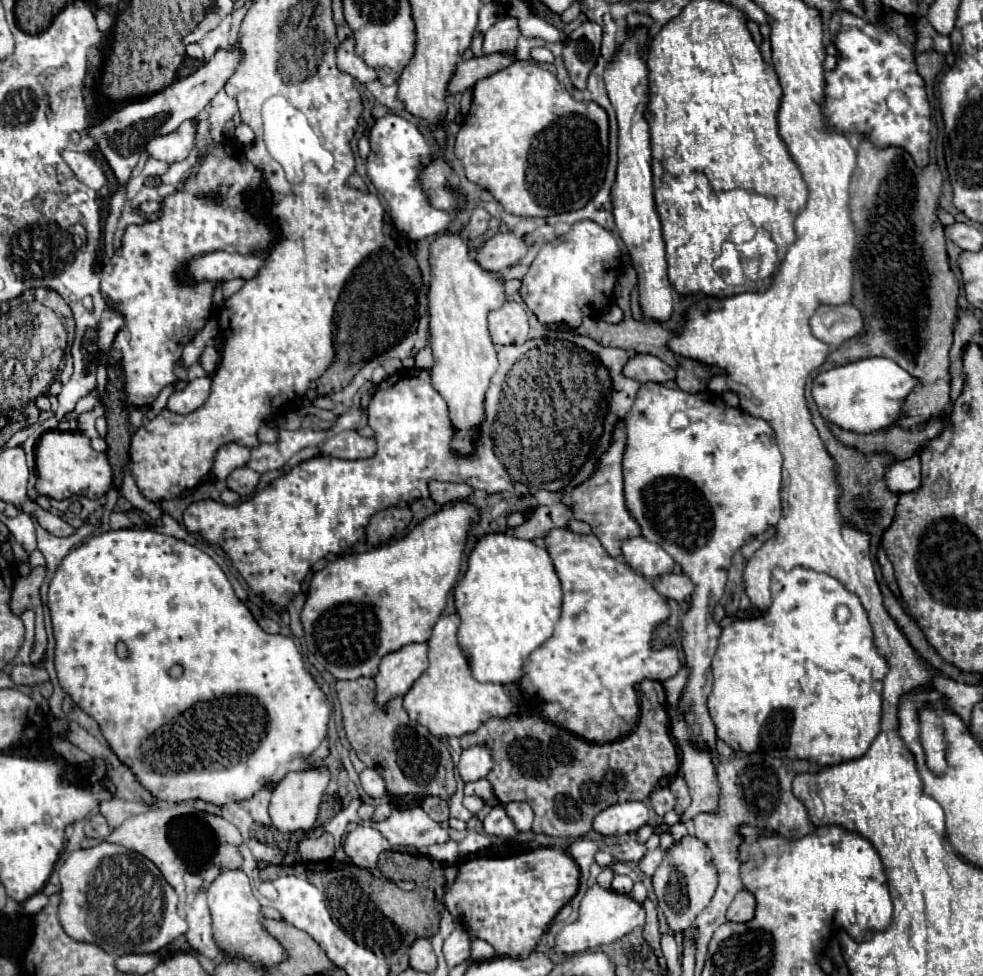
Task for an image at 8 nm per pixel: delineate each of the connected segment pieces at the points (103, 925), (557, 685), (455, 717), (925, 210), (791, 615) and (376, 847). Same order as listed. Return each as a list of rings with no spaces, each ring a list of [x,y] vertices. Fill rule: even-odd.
[[[102,842],[98,846],[70,852],[66,862],[58,870],[60,874],[60,924],[74,940],[96,944],[112,956],[126,954],[154,954],[186,934],[188,924],[178,914],[178,896],[174,888],[164,880],[162,872],[146,856],[132,852],[124,846]]]
[[[554,528],[544,540],[546,540],[546,550],[548,550],[548,554],[550,554],[550,558],[552,558],[552,562],[554,562],[556,574],[558,574],[558,578],[560,578],[560,582],[562,582],[562,592],[564,592],[562,618],[560,618],[560,622],[556,624],[554,636],[552,636],[544,646],[540,646],[540,648],[528,658],[528,662],[526,662],[526,672],[528,672],[528,674],[526,674],[518,684],[522,686],[522,690],[524,690],[526,696],[538,696],[538,700],[542,702],[542,704],[540,704],[542,716],[544,716],[546,720],[550,720],[550,722],[554,722],[554,724],[558,724],[558,726],[562,726],[562,728],[566,728],[566,730],[582,736],[582,738],[588,740],[588,742],[612,742],[612,740],[618,740],[618,738],[626,736],[628,730],[632,730],[632,728],[636,726],[636,722],[638,722],[638,712],[640,712],[640,708],[638,708],[636,684],[640,684],[640,682],[646,680],[646,678],[664,682],[664,680],[672,678],[672,676],[680,670],[680,660],[678,660],[678,650],[676,650],[676,646],[666,646],[664,650],[652,650],[652,646],[650,646],[654,626],[658,626],[660,622],[664,622],[664,620],[670,616],[670,608],[668,608],[664,596],[658,594],[658,592],[654,590],[654,586],[652,586],[642,574],[634,572],[628,564],[618,562],[618,560],[614,560],[612,556],[608,556],[608,552],[602,548],[602,544],[598,542],[596,536],[592,536],[592,534],[580,536],[580,534],[570,532],[568,528]]]
[[[442,614],[438,618],[438,622],[434,624],[434,630],[432,630],[432,636],[428,640],[428,660],[430,660],[430,666],[428,670],[414,682],[414,686],[404,694],[404,710],[408,712],[410,720],[426,726],[434,736],[464,736],[468,732],[474,732],[478,730],[488,718],[492,716],[498,716],[498,718],[506,718],[508,714],[516,714],[518,712],[518,706],[510,700],[510,696],[504,692],[502,684],[480,684],[472,678],[472,672],[470,672],[470,664],[468,664],[468,656],[466,652],[462,650],[458,638],[456,638],[456,632],[458,632],[458,626],[460,626],[460,616],[458,614]]]
[[[862,138],[858,148],[858,166],[850,184],[850,216],[856,228],[856,252],[852,260],[854,288],[850,302],[860,310],[866,324],[860,338],[870,344],[870,356],[890,358],[920,380],[904,404],[906,416],[900,420],[900,426],[904,428],[928,422],[950,402],[948,352],[952,346],[952,330],[958,322],[958,280],[950,270],[944,246],[944,228],[936,216],[938,198],[942,194],[942,174],[934,158],[926,168],[914,166],[916,164],[906,150],[876,148],[868,138]]]
[[[776,568],[772,572],[772,606],[770,610],[760,618],[750,620],[736,620],[730,626],[726,626],[718,640],[718,650],[712,658],[712,672],[714,672],[714,690],[708,698],[708,710],[716,724],[716,734],[720,740],[724,740],[732,750],[740,752],[756,752],[762,750],[776,758],[806,758],[816,760],[820,766],[834,766],[848,760],[856,760],[864,756],[864,752],[870,748],[874,738],[880,732],[880,716],[882,716],[882,680],[888,672],[886,660],[876,652],[872,644],[872,628],[868,622],[868,616],[860,604],[860,600],[848,592],[836,578],[828,574],[820,574],[806,568],[794,568],[790,572],[784,572],[782,568]]]
[[[356,826],[356,830],[352,830],[344,840],[346,856],[360,868],[376,868],[378,856],[384,850],[390,850],[390,844],[372,826]]]

